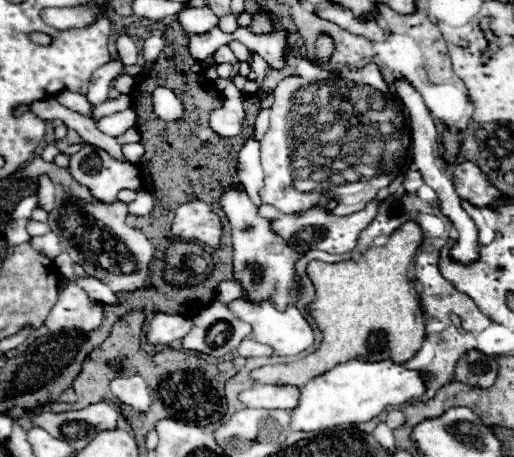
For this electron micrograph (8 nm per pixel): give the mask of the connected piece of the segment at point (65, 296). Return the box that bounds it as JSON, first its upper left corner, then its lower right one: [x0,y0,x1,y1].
[46,277,104,334]

